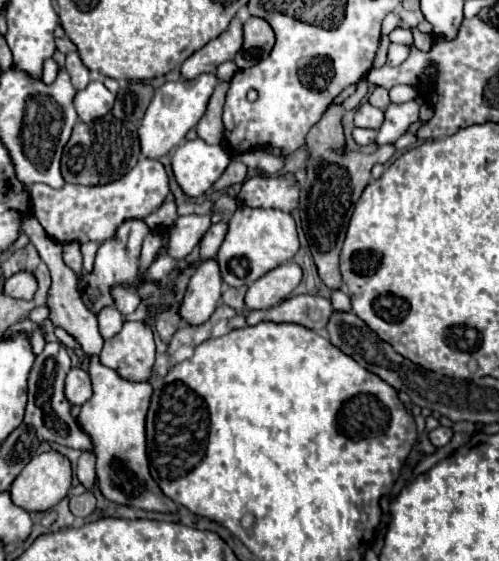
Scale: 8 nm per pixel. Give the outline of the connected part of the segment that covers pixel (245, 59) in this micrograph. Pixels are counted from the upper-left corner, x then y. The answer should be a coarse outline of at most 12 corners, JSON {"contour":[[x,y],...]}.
{"contour":[[250,17],[234,57],[238,69],[266,59],[274,47],[272,27]]}

